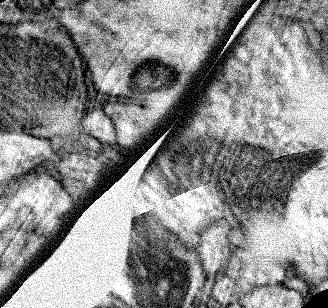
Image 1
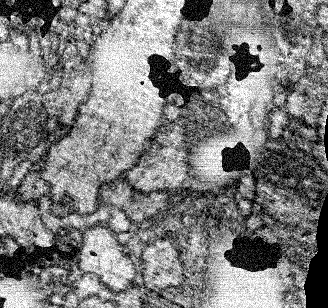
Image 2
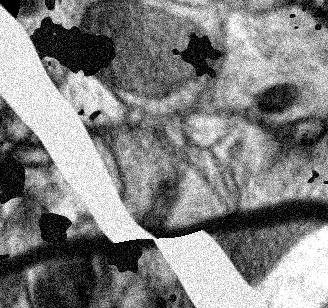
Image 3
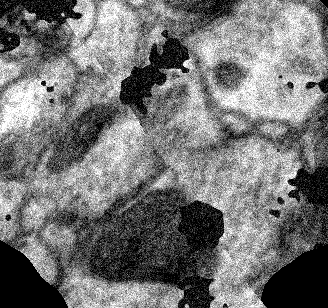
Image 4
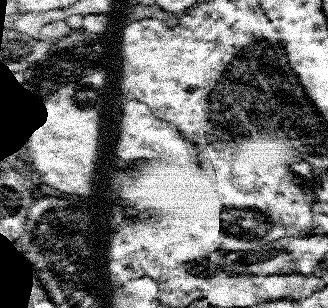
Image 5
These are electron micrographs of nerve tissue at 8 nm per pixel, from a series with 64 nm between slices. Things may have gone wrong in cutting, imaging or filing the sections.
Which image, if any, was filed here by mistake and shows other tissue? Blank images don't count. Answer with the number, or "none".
2

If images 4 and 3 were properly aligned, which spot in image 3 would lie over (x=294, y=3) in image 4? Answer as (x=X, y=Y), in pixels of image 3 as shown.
(x=270, y=10)

